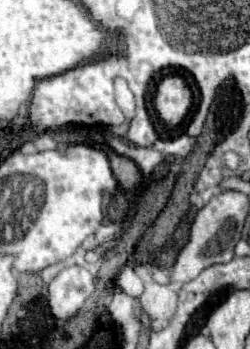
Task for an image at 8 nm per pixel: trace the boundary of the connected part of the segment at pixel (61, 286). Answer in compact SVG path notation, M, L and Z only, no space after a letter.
M66 268L48 286L48 305L56 320L76 315L82 304L94 294L94 276L86 268Z

